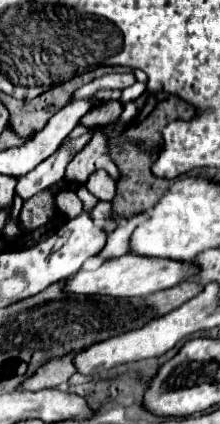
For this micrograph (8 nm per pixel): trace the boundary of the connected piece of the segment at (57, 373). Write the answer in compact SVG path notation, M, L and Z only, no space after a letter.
M66 356L64 360L52 360L50 364L42 366L38 374L32 376L32 380L26 380L22 384L24 390L44 390L44 388L54 388L60 382L66 382L76 370L72 366L74 356Z

